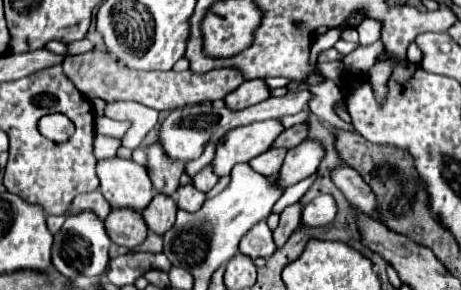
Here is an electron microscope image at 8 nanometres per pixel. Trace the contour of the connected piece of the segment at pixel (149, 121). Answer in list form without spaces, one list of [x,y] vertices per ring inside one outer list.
[[[117,101],[117,103],[107,103],[105,115],[115,119],[115,121],[127,121],[129,123],[129,129],[121,141],[123,141],[123,147],[135,149],[141,145],[145,135],[155,127],[159,111],[145,107],[141,103]]]

